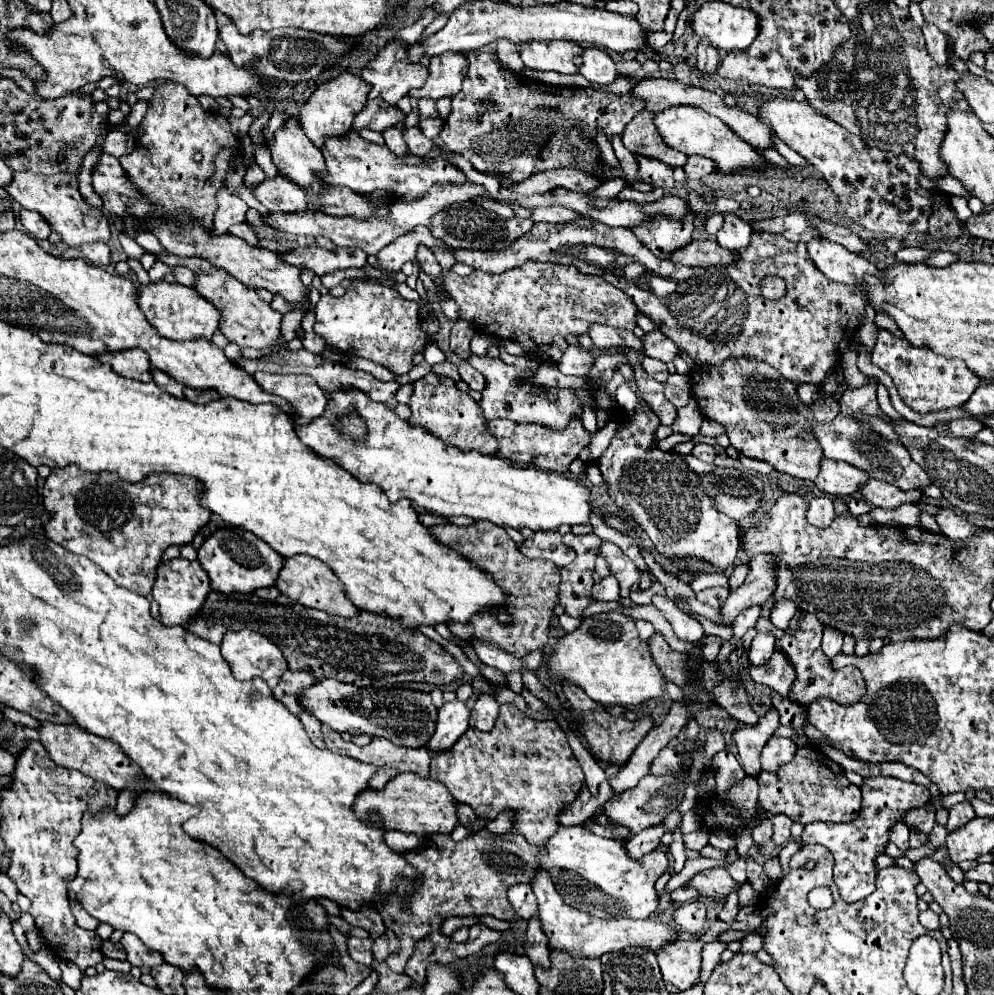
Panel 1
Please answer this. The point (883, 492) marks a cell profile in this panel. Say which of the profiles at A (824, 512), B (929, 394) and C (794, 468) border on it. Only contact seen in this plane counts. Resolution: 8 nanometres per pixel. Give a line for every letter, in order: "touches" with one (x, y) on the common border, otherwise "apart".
A: apart
B: apart
C: apart

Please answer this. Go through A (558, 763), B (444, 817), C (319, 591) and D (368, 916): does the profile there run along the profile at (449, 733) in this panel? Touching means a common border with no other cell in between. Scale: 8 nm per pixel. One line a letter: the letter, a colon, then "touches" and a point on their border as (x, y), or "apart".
A: touches (452, 744)
B: apart
C: apart
D: apart

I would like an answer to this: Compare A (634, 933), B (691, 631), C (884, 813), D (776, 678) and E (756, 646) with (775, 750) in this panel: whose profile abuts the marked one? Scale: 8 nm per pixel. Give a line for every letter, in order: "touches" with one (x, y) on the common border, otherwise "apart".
A: apart
B: apart
C: apart
D: apart
E: apart

